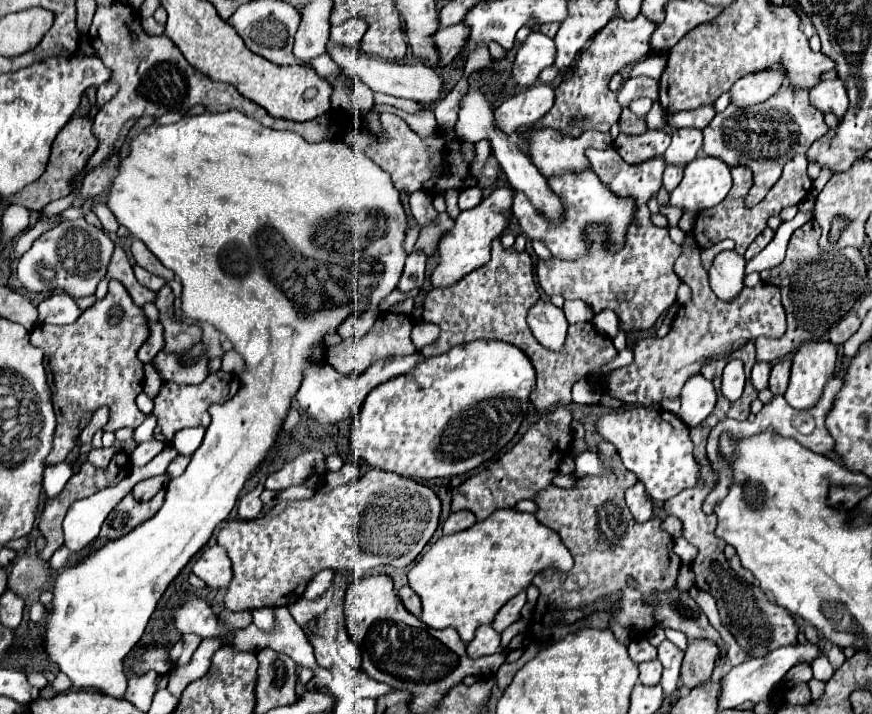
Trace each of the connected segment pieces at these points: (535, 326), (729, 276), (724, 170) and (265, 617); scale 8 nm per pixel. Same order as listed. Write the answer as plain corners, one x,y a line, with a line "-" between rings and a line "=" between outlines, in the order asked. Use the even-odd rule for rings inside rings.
537,301
527,313
527,325
533,337
547,349
561,349
567,335
567,319
563,309
549,301
=
721,251
709,267
709,283
719,299
733,299
743,289
745,257
735,251
=
715,157
693,159
685,167
685,177
671,193
671,205
699,213
719,205
731,189
729,167
=
270,607
255,609
253,623
261,630
270,630

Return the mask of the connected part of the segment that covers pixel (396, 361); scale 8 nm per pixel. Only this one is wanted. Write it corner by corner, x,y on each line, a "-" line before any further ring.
419,353
409,355
409,357
393,357
393,359
377,359
377,363
373,363
365,373
355,375
355,377
347,377
337,373
333,367
321,363
319,367
309,367
309,371
305,371
305,379
301,381
301,387
295,395
295,399
299,401
299,405
309,413
309,417
317,419
321,425
333,425
339,421
349,419
351,415
357,413
357,409
361,409
365,397
369,395
369,391
377,385
381,385
383,381
403,375
407,373
415,363
419,361

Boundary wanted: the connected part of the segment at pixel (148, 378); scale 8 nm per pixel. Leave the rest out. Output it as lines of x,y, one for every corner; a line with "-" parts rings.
149,363
144,364
144,369
145,369
145,381
143,391
151,399
154,399
162,386
162,380
160,379
157,371
151,364

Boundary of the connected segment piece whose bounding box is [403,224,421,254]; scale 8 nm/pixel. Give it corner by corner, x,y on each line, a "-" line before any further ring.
416,224
412,228
408,229
409,231
406,232
406,237
403,244
405,253
410,254
413,252
414,250
413,246
415,245
418,239
420,228
421,227
418,224

